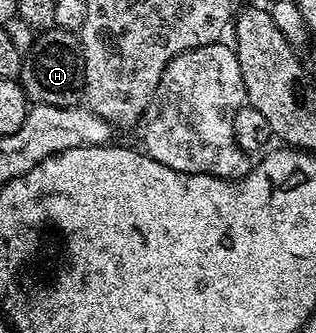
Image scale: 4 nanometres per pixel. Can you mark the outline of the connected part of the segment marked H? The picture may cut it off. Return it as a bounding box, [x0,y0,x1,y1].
[20,28,86,106]

